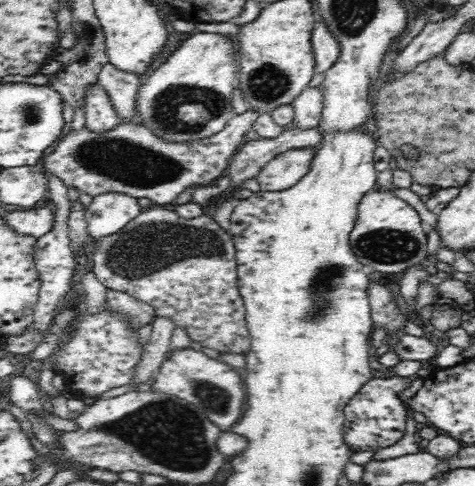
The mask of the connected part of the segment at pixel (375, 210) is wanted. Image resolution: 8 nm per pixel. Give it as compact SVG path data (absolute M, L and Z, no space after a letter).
M376 190L365 193L357 208L358 218L350 234L350 246L354 248L354 254L356 254L359 262L370 273L376 273L377 275L385 273L389 280L389 276L393 278L397 274L410 269L413 265L424 262L428 254L427 234L424 233L423 221L420 219L418 212L408 202L400 200L400 198L386 190Z

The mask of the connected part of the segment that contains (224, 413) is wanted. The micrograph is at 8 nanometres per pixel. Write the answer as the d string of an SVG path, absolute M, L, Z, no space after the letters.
M192 348L170 353L158 368L151 390L177 396L196 405L222 432L228 431L232 424L240 420L244 408L245 391L241 370Z

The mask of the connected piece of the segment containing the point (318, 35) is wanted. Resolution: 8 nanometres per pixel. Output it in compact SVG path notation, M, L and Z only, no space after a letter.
M322 21L316 24L310 40L312 40L312 50L314 51L314 72L324 73L340 56L338 39L332 35L328 25Z

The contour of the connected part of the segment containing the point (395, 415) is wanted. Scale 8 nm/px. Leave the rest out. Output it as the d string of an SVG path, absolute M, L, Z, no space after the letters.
M399 376L372 378L346 403L343 410L345 421L342 432L351 452L388 448L404 436L408 406L401 392L408 388L411 382L408 377Z

